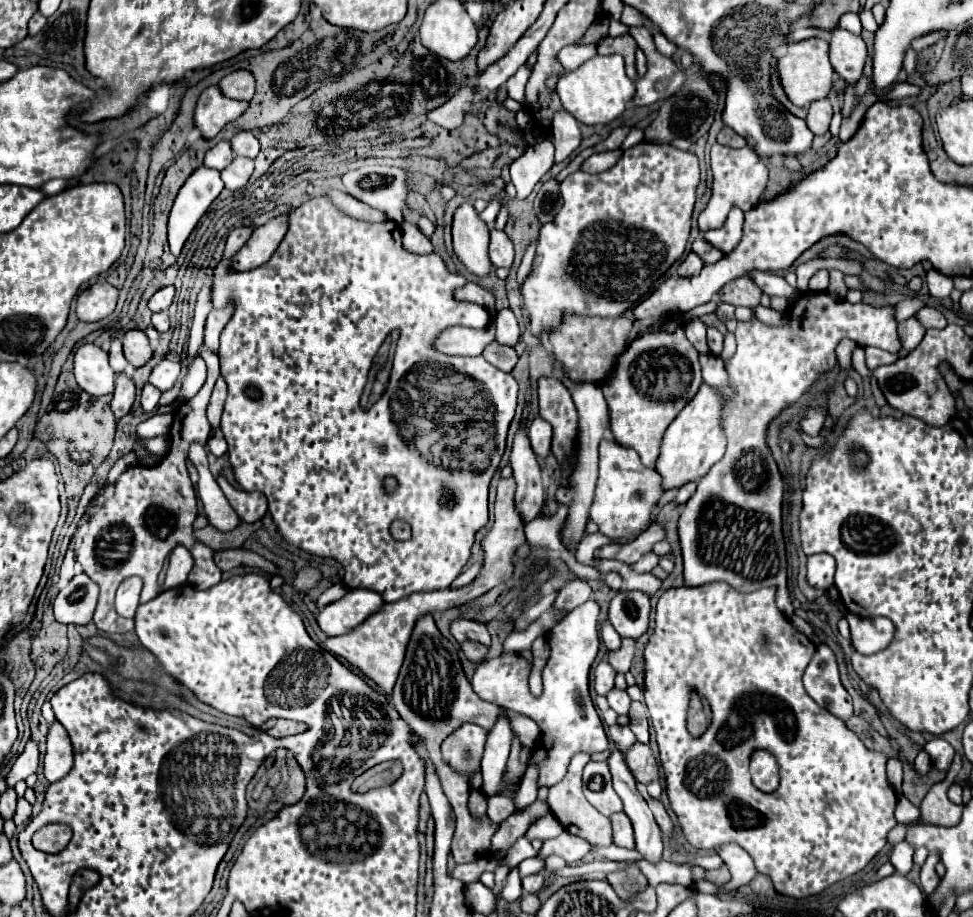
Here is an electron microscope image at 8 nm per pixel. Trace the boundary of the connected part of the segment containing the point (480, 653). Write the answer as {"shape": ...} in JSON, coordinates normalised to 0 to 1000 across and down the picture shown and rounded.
{"shape":[[[475,700],[475,711],[479,713],[479,718],[487,724],[493,724],[499,713],[502,713],[502,704],[495,704],[491,700]]]}

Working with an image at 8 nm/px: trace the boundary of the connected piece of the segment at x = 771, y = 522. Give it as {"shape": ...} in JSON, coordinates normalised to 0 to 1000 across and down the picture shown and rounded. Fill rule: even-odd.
{"shape":[[[824,321],[810,336],[810,342],[810,356],[802,358],[783,353],[781,349],[758,351],[758,382],[746,395],[756,423],[744,458],[748,489],[742,502],[719,521],[717,534],[703,550],[697,582],[705,639],[721,639],[738,632],[763,646],[798,639],[798,661],[812,674],[808,593],[804,582],[806,526],[789,486],[789,467],[841,412],[857,403],[859,378],[865,369],[876,369],[886,379],[900,377],[911,384],[923,384],[925,371],[915,334],[898,336],[888,329],[859,329],[851,321]]]}

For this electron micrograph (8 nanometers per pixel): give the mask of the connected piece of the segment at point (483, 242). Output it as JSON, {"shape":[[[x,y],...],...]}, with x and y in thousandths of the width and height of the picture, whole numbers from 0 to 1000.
{"shape":[[[477,220],[469,227],[465,240],[465,268],[469,281],[491,305],[499,303],[506,294],[502,281],[502,249],[489,233],[487,225]]]}

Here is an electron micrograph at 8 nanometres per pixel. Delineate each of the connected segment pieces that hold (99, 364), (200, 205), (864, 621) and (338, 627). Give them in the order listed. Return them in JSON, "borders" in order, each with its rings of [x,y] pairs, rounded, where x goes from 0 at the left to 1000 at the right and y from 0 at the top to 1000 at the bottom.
{"borders":[[[[84,375],[76,386],[76,412],[80,421],[95,432],[115,430],[117,406],[111,397],[111,384],[99,375]]],[[[212,181],[199,185],[199,190],[189,198],[173,240],[173,264],[179,279],[185,279],[195,253],[210,236],[214,225],[224,216],[228,205],[230,198],[226,196],[226,188]]],[[[872,670],[876,689],[876,704],[884,713],[900,713],[909,709],[919,696],[919,680],[913,674],[884,674]]],[[[358,643],[349,654],[333,661],[327,670],[327,680],[337,694],[351,694],[388,667],[395,654],[384,643]]]]}

